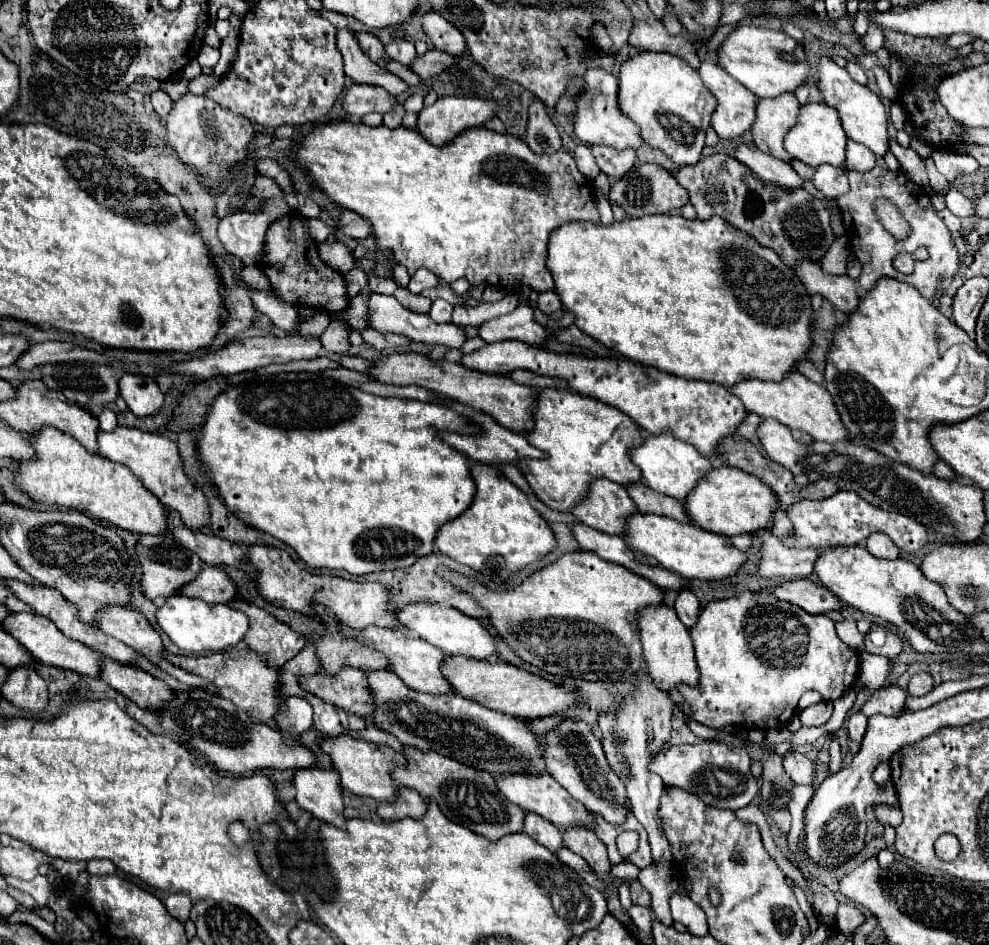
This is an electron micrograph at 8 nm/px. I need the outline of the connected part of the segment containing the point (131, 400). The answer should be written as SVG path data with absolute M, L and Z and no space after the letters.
M124 373L120 377L120 395L136 417L154 415L164 405L164 393L156 379L140 373Z

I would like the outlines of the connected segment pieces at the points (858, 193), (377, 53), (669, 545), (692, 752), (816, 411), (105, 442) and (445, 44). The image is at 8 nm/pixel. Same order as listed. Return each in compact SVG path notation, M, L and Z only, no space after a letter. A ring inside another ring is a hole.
M878 165L866 173L848 171L848 179L850 179L850 191L846 195L836 197L836 203L842 211L842 221L844 221L848 239L850 239L850 249L852 249L854 257L862 263L862 273L858 277L860 287L864 291L870 291L878 279L892 277L892 279L914 285L922 297L926 297L928 301L934 301L936 293L938 293L938 281L951 279L957 273L959 255L948 228L936 215L928 193L922 187L918 187L914 181L910 181L906 173L902 173L902 171L892 173ZM876 197L890 197L892 201L896 201L900 205L904 219L912 227L912 233L906 241L894 239L880 225L880 221L874 213L874 207L872 207ZM918 247L925 247L929 252L929 258L926 261L917 260L912 275L904 275L892 267L892 259L900 251L908 251L913 254Z
M358 33L356 37L358 37L358 43L360 43L362 51L364 51L374 63L378 63L378 61L384 57L384 45L382 45L374 35L370 35L370 33Z
M634 515L628 519L628 533L622 537L634 551L652 555L658 563L666 569L672 569L688 579L702 579L702 581L722 581L734 577L738 569L746 563L746 553L738 551L730 539L700 529L694 523L680 523L670 517L662 515Z
M702 741L698 745L672 745L660 749L660 753L656 753L656 757L652 757L652 761L648 763L648 769L652 769L652 773L658 773L666 787L670 785L686 789L688 793L698 795L704 803L730 811L746 807L758 793L758 781L750 773L746 747L714 741Z
M792 373L780 383L768 383L768 381L740 381L732 387L732 393L742 399L744 407L748 411L758 413L760 417L772 417L780 421L782 425L790 429L806 431L814 441L826 441L826 443L838 443L848 441L848 431L844 429L840 415L836 411L836 405L832 401L832 395L818 383L812 383L802 373Z
M116 427L110 433L106 433L106 431L98 433L98 449L100 449L102 457L128 467L142 481L142 485L148 491L152 491L166 507L176 509L186 527L190 527L190 529L210 527L210 511L208 511L206 495L184 473L184 463L182 463L178 445L174 441L170 441L168 437L162 437L158 433L148 433L142 429Z
M430 11L424 15L424 29L436 49L442 49L442 51L456 55L456 57L464 55L468 51L464 35L450 21L440 17L438 13Z

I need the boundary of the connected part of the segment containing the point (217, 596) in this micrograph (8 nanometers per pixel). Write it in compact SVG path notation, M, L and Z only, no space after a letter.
M204 567L196 581L180 589L182 595L204 599L206 603L230 603L238 589L222 567Z

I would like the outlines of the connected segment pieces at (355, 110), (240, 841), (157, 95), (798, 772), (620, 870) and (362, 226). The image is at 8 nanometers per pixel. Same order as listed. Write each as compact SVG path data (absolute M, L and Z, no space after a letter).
M352 85L344 97L344 111L352 117L352 121L358 121L362 115L378 111L386 113L396 105L396 97L392 101L392 95L380 87L372 85Z
M232 823L230 825L232 829L230 829L230 837L232 837L232 841L236 843L236 845L244 845L246 841L248 841L248 837L250 837L250 833L248 833L248 829L242 825L242 823Z
M154 91L154 93L150 93L150 103L152 103L152 107L156 109L156 113L164 119L168 113L170 113L170 109L172 109L172 105L174 105L174 101L168 97L168 93L164 93L164 91Z
M790 751L784 755L784 769L786 773L798 783L798 785L812 785L814 781L814 761L810 761L806 755Z
M624 861L624 863L618 863L616 867L612 867L612 871L610 871L614 877L620 877L620 879L638 879L638 873L640 873L640 869L636 867L636 865L632 865L632 863L628 863L628 861Z
M344 211L340 219L340 231L354 239L366 239L372 233L372 225L368 225L368 221L364 221L364 217L360 217L358 213Z

